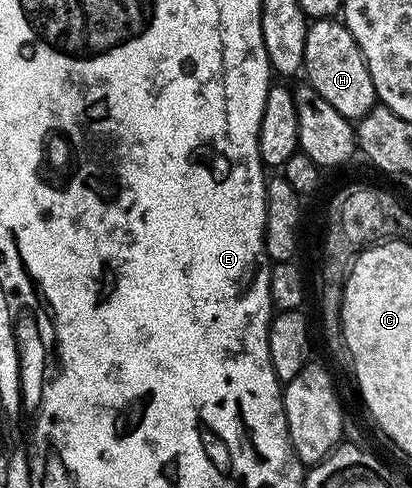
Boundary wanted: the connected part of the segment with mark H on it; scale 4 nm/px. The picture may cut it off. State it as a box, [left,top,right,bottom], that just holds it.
[303,18,378,121]

